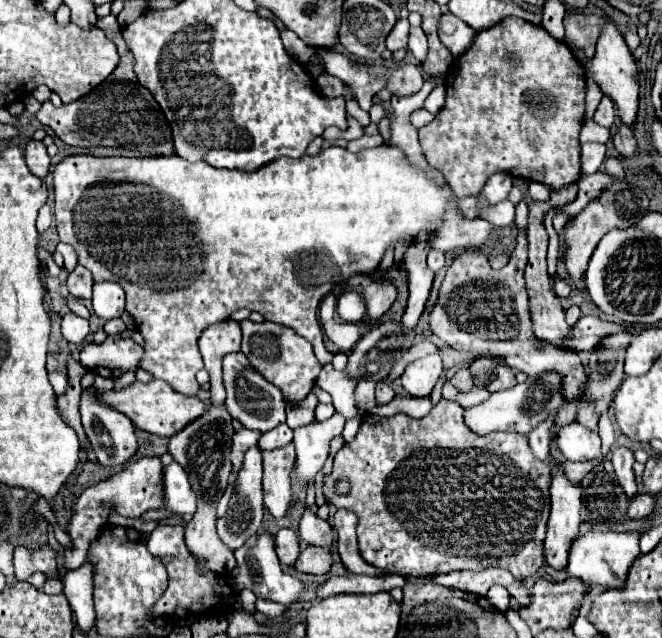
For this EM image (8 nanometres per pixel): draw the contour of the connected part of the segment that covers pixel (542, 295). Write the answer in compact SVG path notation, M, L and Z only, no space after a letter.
M572 183L572 185L566 185L558 191L552 191L552 197L548 203L542 203L542 201L532 201L530 195L526 195L524 199L530 203L530 217L528 217L528 265L526 265L526 287L528 287L528 295L530 295L530 315L532 315L532 323L534 323L534 335L538 335L538 339L544 339L548 341L550 345L556 345L556 347L562 347L566 349L566 341L570 339L570 333L572 333L572 327L568 327L566 319L564 319L564 311L560 307L560 301L556 299L554 291L550 291L550 275L546 271L546 247L548 247L548 233L544 229L544 215L552 209L552 207L560 207L560 205L566 205L570 201L576 199L576 193L578 193L578 187Z

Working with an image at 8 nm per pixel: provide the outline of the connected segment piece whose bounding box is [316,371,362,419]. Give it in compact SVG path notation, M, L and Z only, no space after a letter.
M336 371L336 378L338 378L338 383L334 381L334 375L320 373L316 383L332 395L332 403L336 407L336 413L342 413L344 419L360 417L362 413L360 413L356 399L354 399L354 383L345 377L343 371Z

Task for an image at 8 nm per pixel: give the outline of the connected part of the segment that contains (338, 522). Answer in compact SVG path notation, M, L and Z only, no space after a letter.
M338 509L336 515L332 517L332 527L338 535L338 553L342 557L342 563L350 573L368 573L374 575L378 569L362 561L356 545L356 525L358 517L356 513L350 513L350 509Z

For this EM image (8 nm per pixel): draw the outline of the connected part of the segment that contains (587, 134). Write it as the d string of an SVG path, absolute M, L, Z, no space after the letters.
M586 121L582 131L580 131L580 143L586 143L586 141L608 141L608 137L610 137L610 129L600 127L594 121Z

